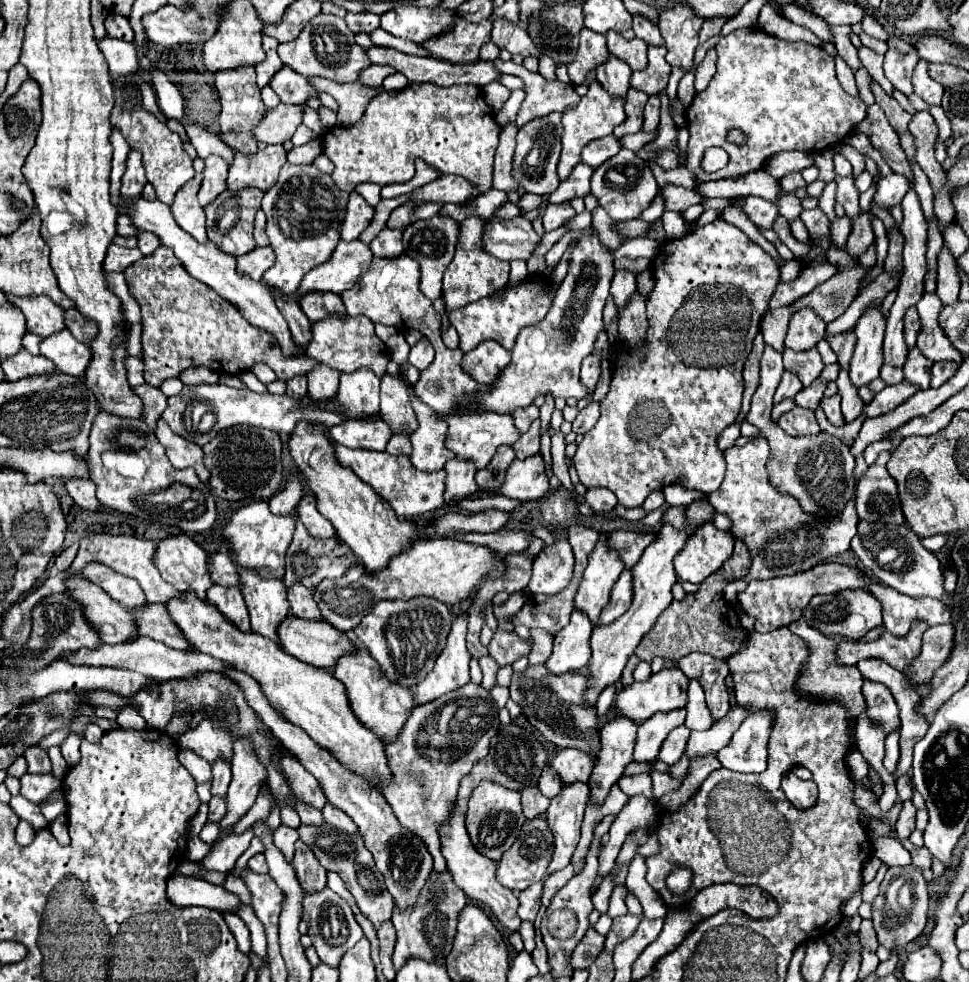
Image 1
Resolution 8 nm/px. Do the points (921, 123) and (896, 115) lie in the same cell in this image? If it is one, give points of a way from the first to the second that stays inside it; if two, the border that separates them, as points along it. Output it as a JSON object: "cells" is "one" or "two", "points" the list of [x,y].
{"cells":"two","points":[[912,116],[911,121],[908,122],[908,132],[912,135],[912,146],[915,146],[916,151],[916,155],[913,159]]}

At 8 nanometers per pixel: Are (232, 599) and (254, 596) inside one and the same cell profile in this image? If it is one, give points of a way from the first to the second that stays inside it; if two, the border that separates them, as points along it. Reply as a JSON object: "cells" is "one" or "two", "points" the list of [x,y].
{"cells":"two","points":[[241,588],[241,593],[243,594],[243,597],[245,598],[245,603],[248,607],[248,616],[250,616],[250,624],[252,630]]}

